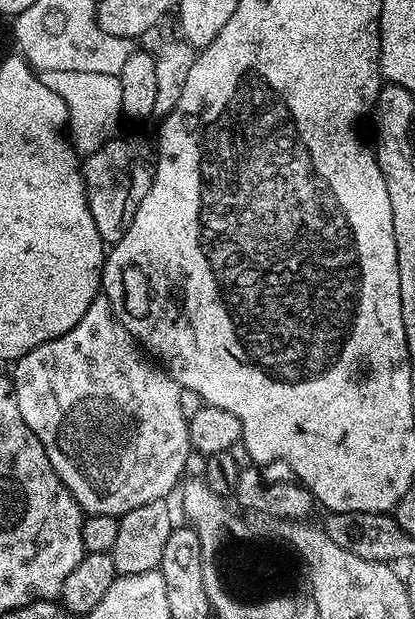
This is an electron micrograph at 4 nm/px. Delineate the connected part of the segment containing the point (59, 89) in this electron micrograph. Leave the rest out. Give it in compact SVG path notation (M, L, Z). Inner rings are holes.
M57 70L39 72L42 85L46 89L54 89L68 110L67 130L72 130L70 142L76 149L77 156L83 157L94 153L111 139L117 138L120 119L124 115L122 109L122 85L119 75L110 73L74 73L73 70Z

